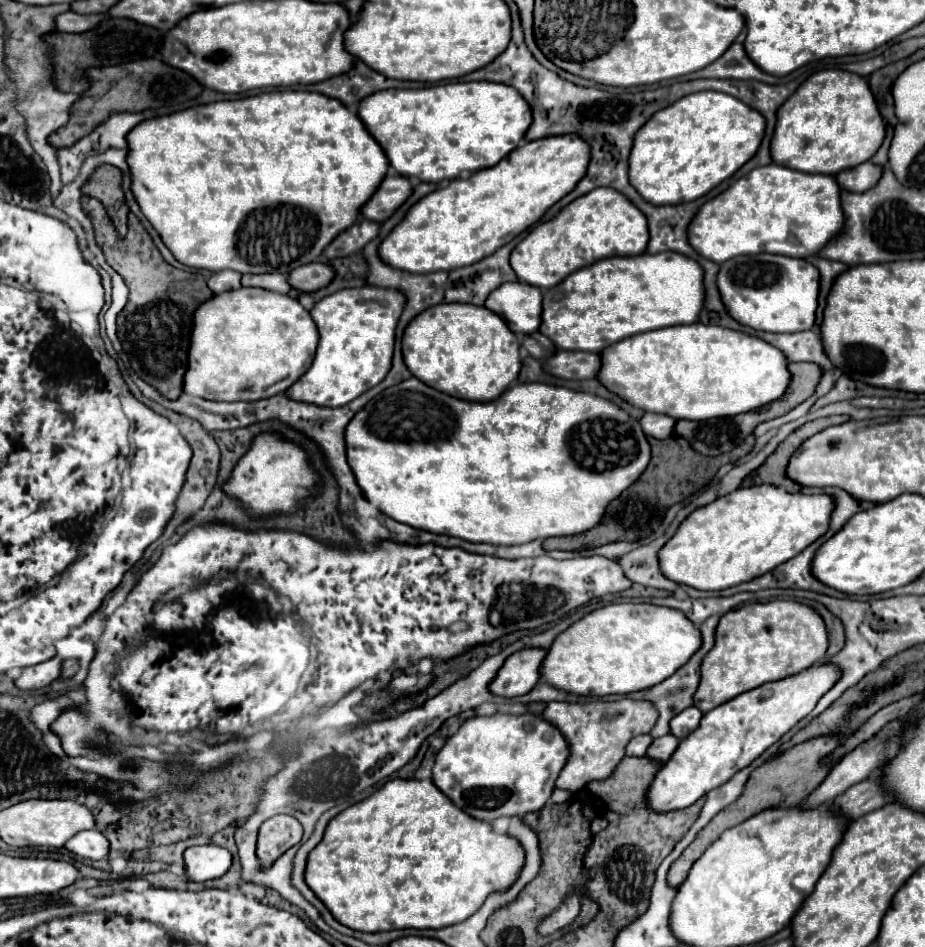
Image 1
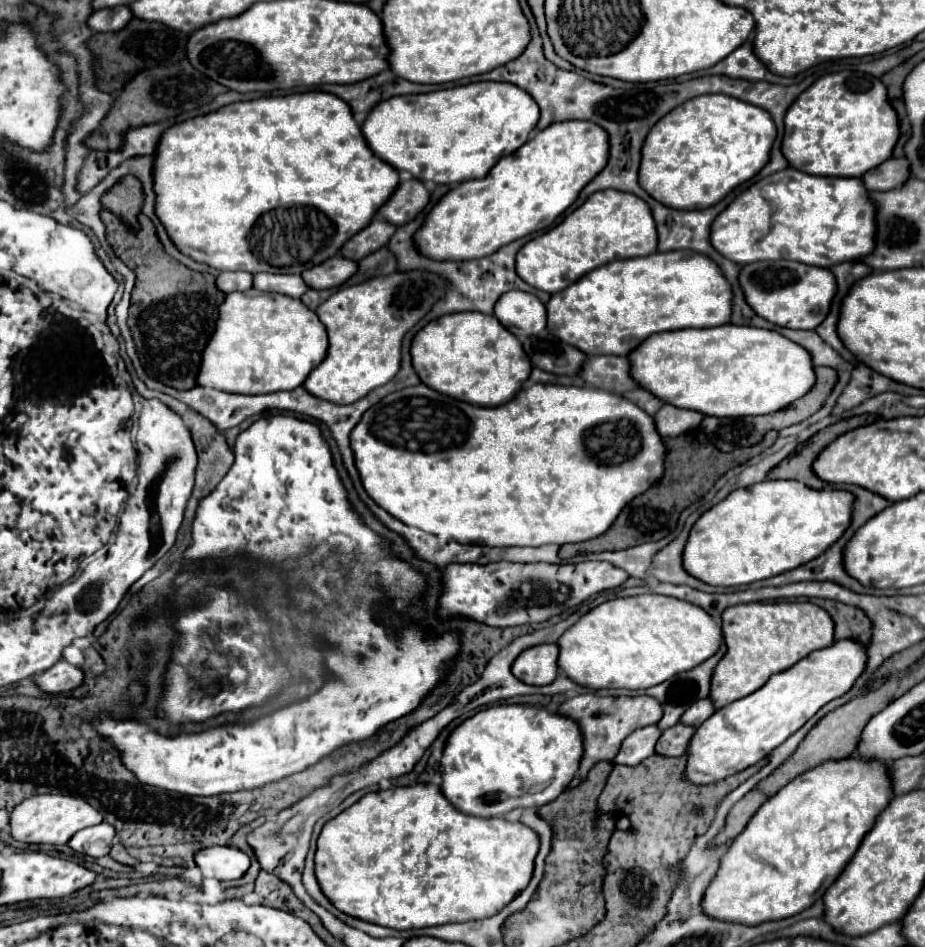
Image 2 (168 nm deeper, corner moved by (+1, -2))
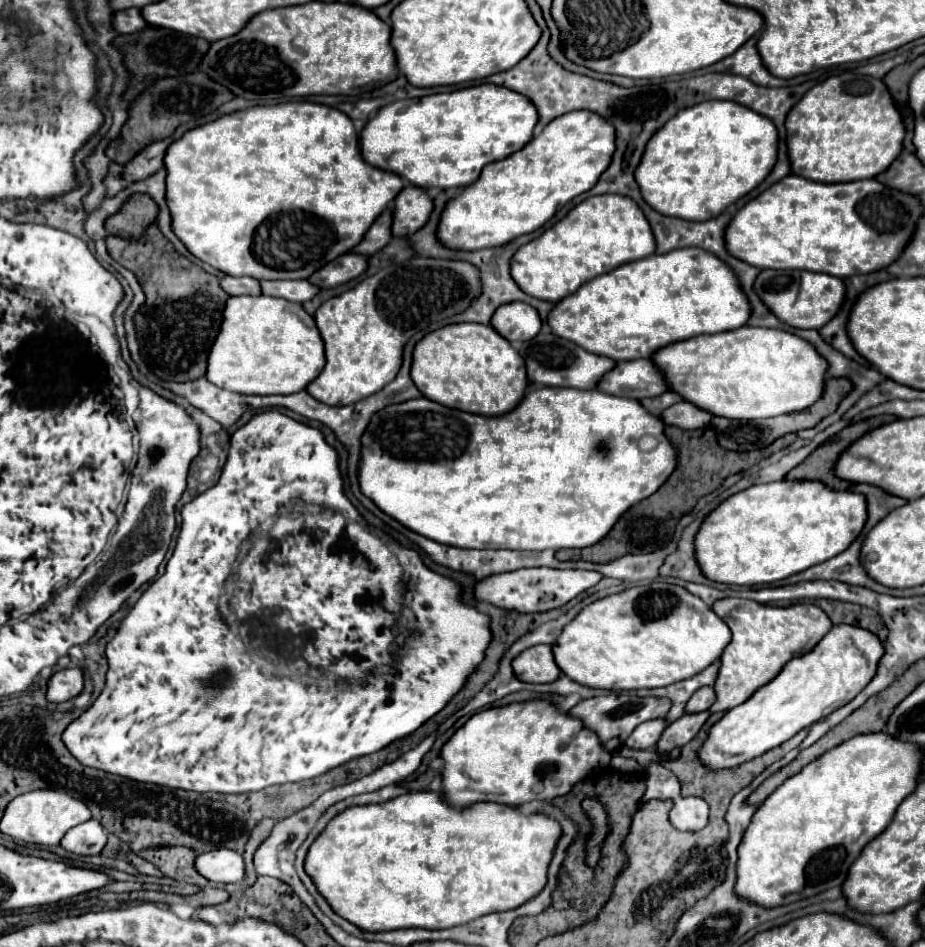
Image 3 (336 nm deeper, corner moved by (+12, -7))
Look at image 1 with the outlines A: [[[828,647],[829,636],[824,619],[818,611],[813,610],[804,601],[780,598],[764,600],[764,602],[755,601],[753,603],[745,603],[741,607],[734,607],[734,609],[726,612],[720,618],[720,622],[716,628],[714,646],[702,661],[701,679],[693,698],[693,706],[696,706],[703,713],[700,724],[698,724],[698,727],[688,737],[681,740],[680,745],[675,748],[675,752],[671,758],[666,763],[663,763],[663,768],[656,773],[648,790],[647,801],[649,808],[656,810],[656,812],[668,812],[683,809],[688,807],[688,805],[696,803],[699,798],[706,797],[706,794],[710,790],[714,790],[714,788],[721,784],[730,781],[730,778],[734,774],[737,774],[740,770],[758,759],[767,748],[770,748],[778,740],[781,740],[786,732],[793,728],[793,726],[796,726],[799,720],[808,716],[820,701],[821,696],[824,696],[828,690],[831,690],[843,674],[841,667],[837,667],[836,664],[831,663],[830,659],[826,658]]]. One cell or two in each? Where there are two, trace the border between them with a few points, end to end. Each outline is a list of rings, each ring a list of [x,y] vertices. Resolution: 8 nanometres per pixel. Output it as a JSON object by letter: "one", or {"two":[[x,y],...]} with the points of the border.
{"A":{"two":[[825,658],[812,663],[806,669],[738,693],[703,714]]}}

